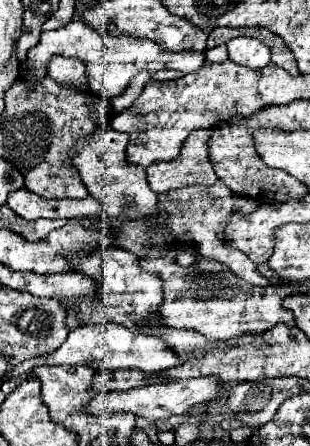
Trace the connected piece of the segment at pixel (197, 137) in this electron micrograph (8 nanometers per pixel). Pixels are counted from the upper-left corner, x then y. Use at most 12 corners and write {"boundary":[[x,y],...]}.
{"boundary":[[193,131],[173,161],[147,169],[155,193],[213,185],[209,135]]}

